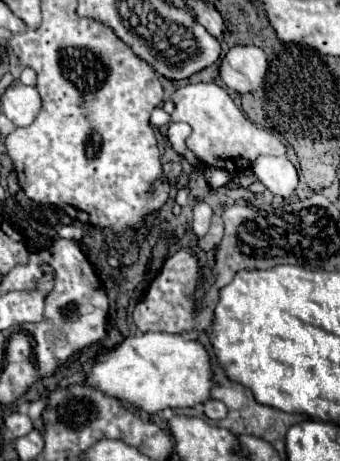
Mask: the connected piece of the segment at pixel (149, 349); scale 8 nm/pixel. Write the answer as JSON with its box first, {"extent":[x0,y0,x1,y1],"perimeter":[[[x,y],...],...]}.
{"extent":[86,333,214,413],"perimeter":[[[140,333],[102,355],[86,383],[146,413],[158,413],[168,407],[196,407],[212,399],[214,373],[210,355],[202,343],[174,333]]]}

